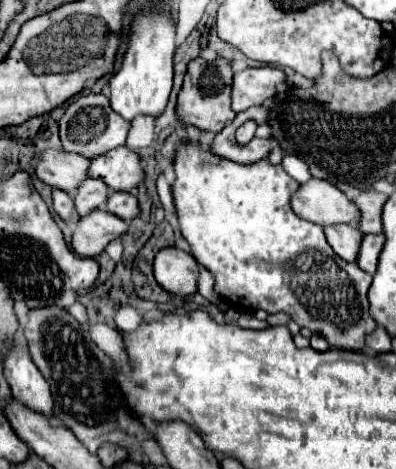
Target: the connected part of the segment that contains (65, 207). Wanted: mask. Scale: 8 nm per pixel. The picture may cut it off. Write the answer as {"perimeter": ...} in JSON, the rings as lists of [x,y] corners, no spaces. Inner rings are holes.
{"perimeter":[[[54,188],[52,198],[54,198],[54,210],[56,210],[56,214],[58,214],[68,226],[76,226],[78,220],[80,220],[80,214],[76,212],[74,198],[72,198],[68,192],[58,190],[58,188]]]}

